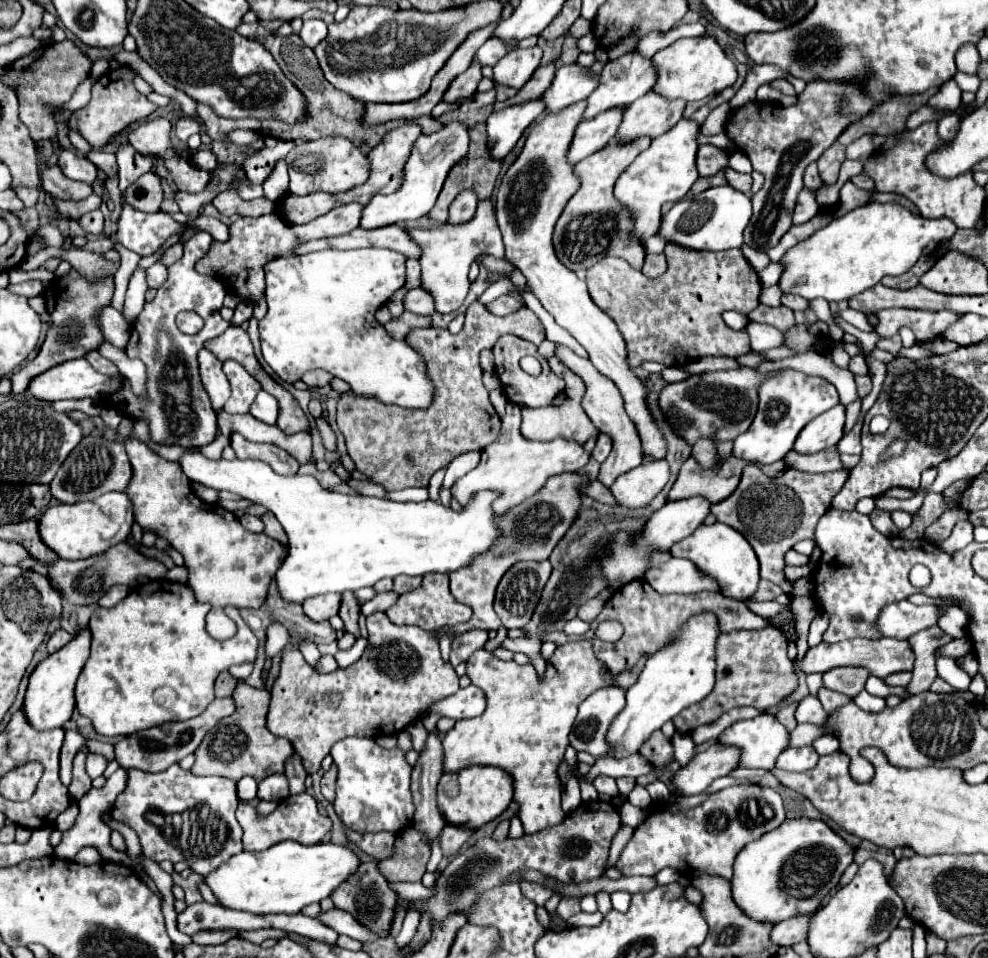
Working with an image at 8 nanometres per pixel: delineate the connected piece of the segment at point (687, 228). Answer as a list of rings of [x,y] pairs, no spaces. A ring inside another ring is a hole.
[[[732,185],[722,187],[710,187],[702,193],[698,193],[692,201],[680,201],[676,203],[670,213],[662,219],[660,235],[664,241],[672,241],[690,249],[698,251],[724,251],[732,247],[742,247],[744,239],[742,233],[750,221],[752,215],[752,203],[750,197],[742,191],[734,189]]]

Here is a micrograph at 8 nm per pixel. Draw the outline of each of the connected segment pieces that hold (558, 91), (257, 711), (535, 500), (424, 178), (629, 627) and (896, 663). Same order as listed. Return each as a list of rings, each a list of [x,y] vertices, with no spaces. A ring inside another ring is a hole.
[[[578,63],[564,65],[556,71],[554,83],[544,93],[546,109],[550,113],[562,111],[576,101],[588,99],[594,87],[598,87],[598,75],[592,75],[586,67],[580,67]]]
[[[238,683],[232,695],[236,703],[234,715],[222,719],[214,731],[208,731],[198,749],[194,751],[194,775],[218,775],[226,779],[242,779],[244,775],[254,777],[256,781],[266,779],[274,773],[284,773],[284,765],[288,757],[292,757],[294,749],[288,739],[276,737],[266,729],[266,713],[270,703],[270,693],[266,689],[254,689],[246,683]]]
[[[560,473],[548,479],[548,483],[532,497],[522,501],[520,505],[512,507],[508,513],[504,513],[498,519],[502,537],[498,543],[482,557],[478,557],[472,565],[462,567],[456,573],[450,573],[450,591],[456,597],[456,601],[468,605],[474,615],[468,623],[454,625],[452,639],[458,635],[472,631],[472,629],[486,629],[486,631],[498,631],[500,629],[500,619],[492,609],[494,603],[494,593],[498,587],[498,581],[502,575],[518,561],[528,559],[528,561],[546,561],[552,553],[552,549],[558,545],[562,535],[566,535],[570,523],[578,519],[580,511],[580,485],[588,483],[590,479],[580,473]]]
[[[450,121],[436,133],[420,135],[414,141],[410,159],[404,167],[404,173],[406,173],[404,185],[392,195],[374,195],[372,201],[362,211],[360,227],[376,229],[376,227],[386,227],[386,225],[394,225],[394,223],[414,221],[422,215],[428,215],[438,199],[438,193],[448,177],[448,171],[456,163],[460,163],[460,159],[466,155],[468,143],[470,143],[468,127],[462,121]]]
[[[636,579],[636,581],[626,583],[626,587],[620,587],[618,591],[614,591],[614,595],[606,601],[602,613],[590,623],[592,629],[584,635],[584,639],[592,637],[596,657],[606,667],[610,667],[610,671],[622,673],[622,671],[628,671],[630,667],[634,667],[636,661],[642,655],[656,653],[656,649],[660,649],[664,645],[664,641],[670,639],[670,635],[680,629],[682,623],[686,623],[692,615],[702,613],[702,611],[716,613],[722,633],[736,631],[736,629],[764,629],[764,627],[770,625],[768,619],[764,619],[760,615],[754,615],[742,601],[726,599],[720,593],[702,591],[702,593],[694,593],[694,595],[658,595],[646,581]],[[606,619],[616,619],[624,625],[624,635],[622,635],[620,641],[604,643],[604,641],[598,641],[594,637],[594,631],[598,627],[598,623],[606,621]]]
[[[883,637],[879,640],[854,639],[854,641],[842,641],[842,643],[820,643],[818,647],[812,647],[802,661],[796,661],[806,673],[826,673],[836,667],[864,667],[870,671],[870,675],[876,675],[884,679],[890,673],[898,671],[912,671],[915,657],[907,640],[899,641],[894,638]]]

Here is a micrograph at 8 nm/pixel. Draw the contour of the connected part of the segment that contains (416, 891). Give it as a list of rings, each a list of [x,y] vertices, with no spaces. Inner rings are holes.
[[[422,881],[416,883],[390,883],[390,887],[408,901],[422,901],[422,899],[430,899],[430,895],[434,893],[432,887],[424,887]]]

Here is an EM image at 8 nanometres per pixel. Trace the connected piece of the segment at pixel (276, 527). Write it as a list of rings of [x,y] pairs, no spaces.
[[[268,511],[268,513],[264,513],[264,517],[262,517],[262,521],[264,521],[264,525],[266,525],[266,529],[264,529],[264,533],[268,535],[268,537],[272,537],[272,539],[276,539],[278,543],[282,543],[282,545],[288,545],[288,539],[286,539],[286,531],[282,529],[282,525],[278,523],[278,519]]]

